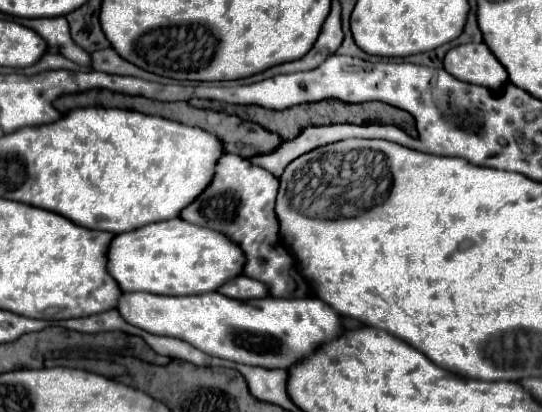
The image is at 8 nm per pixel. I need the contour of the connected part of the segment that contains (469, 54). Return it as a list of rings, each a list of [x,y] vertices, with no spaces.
[[[485,43],[457,45],[445,55],[445,71],[459,81],[497,89],[507,83],[505,67],[491,55]]]

